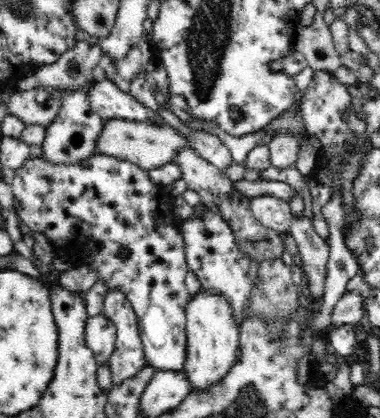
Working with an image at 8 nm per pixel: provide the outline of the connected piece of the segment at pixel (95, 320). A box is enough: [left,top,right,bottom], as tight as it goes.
[86,312,115,365]

